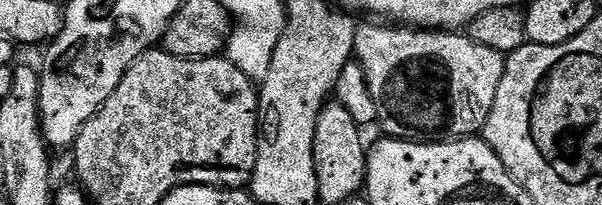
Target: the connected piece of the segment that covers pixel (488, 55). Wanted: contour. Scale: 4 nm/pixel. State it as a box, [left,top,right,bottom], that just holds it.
[354,23,506,143]

